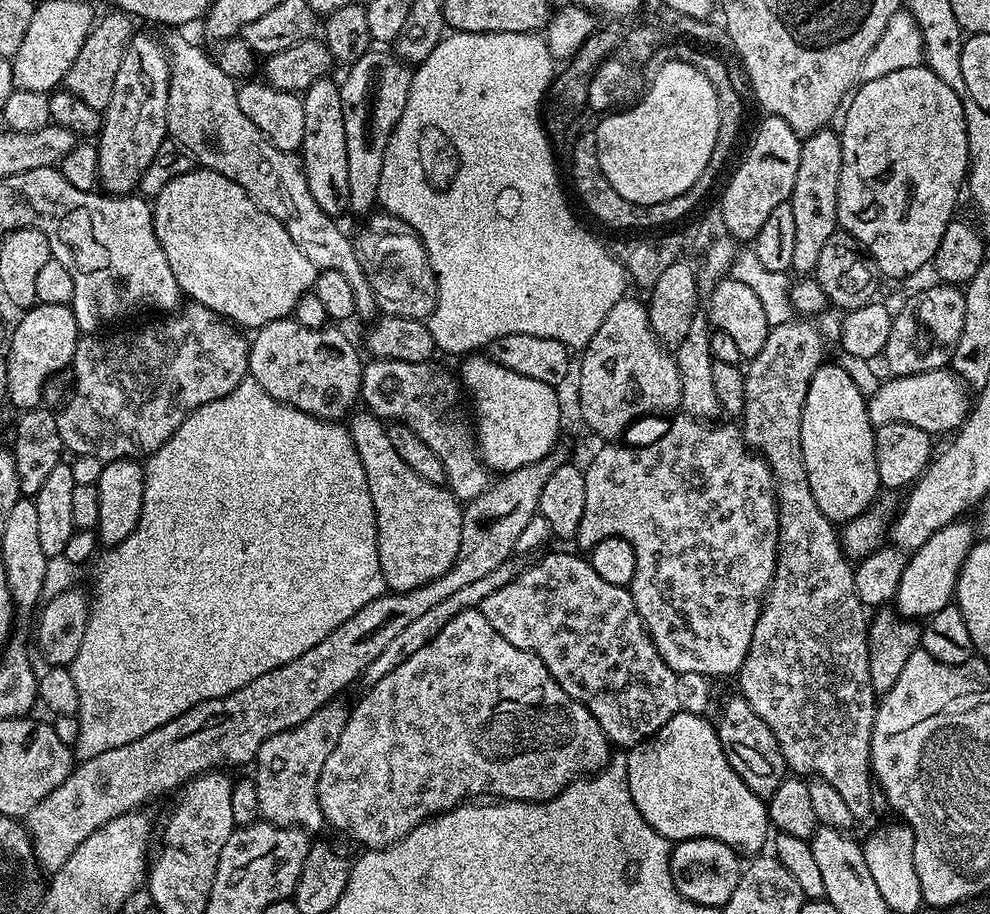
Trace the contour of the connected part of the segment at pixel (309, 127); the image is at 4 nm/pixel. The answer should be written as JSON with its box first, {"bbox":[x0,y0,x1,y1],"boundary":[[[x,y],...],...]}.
{"bbox":[298,78,350,218],"boundary":[[[332,78],[318,80],[302,94],[304,125],[298,159],[304,165],[310,195],[318,207],[333,218],[349,211],[350,182],[346,163],[346,125],[342,123],[342,98],[339,83]]]}

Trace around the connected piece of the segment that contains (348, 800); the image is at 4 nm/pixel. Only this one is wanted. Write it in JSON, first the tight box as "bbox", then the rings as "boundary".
{"bbox":[318,610,610,850],"boundary":[[[469,610],[458,614],[450,622],[446,622],[446,626],[442,629],[433,640],[426,642],[426,646],[422,646],[422,650],[418,650],[415,654],[410,654],[410,658],[406,658],[406,662],[394,666],[394,670],[390,670],[390,674],[386,674],[386,678],[382,678],[376,684],[371,685],[367,689],[368,693],[357,702],[356,705],[351,705],[348,713],[348,721],[342,730],[342,738],[338,738],[338,746],[334,746],[334,750],[330,753],[330,758],[326,758],[326,766],[322,766],[322,774],[318,778],[318,802],[320,809],[324,815],[325,821],[329,825],[333,824],[340,832],[345,832],[348,836],[353,836],[360,844],[365,844],[363,847],[368,850],[377,848],[389,848],[392,844],[397,844],[402,838],[406,838],[406,834],[410,834],[410,830],[414,830],[423,820],[430,820],[437,816],[439,812],[449,812],[451,808],[465,802],[476,802],[481,798],[495,798],[497,801],[502,800],[549,800],[554,798],[562,791],[566,785],[571,784],[573,780],[579,780],[589,774],[595,774],[608,763],[610,759],[610,743],[606,734],[602,730],[602,726],[594,718],[594,714],[590,714],[590,710],[582,702],[572,700],[570,694],[566,694],[566,690],[562,690],[562,686],[558,686],[558,682],[550,674],[550,670],[546,670],[546,666],[542,662],[542,658],[538,658],[533,652],[522,650],[518,646],[510,646],[510,642],[506,642],[506,638],[502,638],[502,634],[498,634],[498,630],[494,630],[494,626],[490,626],[490,622],[486,622],[486,618],[478,610]]]}

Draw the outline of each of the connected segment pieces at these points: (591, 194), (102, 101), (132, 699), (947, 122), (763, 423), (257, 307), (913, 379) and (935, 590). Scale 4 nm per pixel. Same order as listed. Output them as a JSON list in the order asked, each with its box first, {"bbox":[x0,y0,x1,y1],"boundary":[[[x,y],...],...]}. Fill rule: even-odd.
[{"bbox":[570,156,714,230],"boundary":[[[578,156],[578,160],[570,160],[570,170],[572,170],[572,188],[576,191],[577,198],[584,203],[585,210],[594,219],[601,220],[602,223],[609,224],[612,228],[660,230],[665,226],[675,225],[688,218],[683,218],[683,216],[690,215],[703,202],[704,195],[711,193],[714,188],[708,183],[708,172],[702,170],[702,174],[698,174],[698,182],[694,182],[694,186],[690,186],[690,190],[686,190],[680,196],[657,204],[635,204],[626,202],[626,198],[622,198],[622,194],[618,194],[618,190],[614,190],[614,186],[610,186],[610,182],[606,182],[598,176],[598,170],[602,170],[602,166],[599,162],[594,162],[594,156]]]},{"bbox":[63,10,134,110],"boundary":[[[111,10],[104,17],[93,23],[78,58],[74,58],[74,66],[66,70],[63,87],[73,96],[82,98],[86,106],[103,110],[110,102],[110,94],[114,94],[114,78],[118,74],[118,65],[122,62],[122,54],[128,48],[134,35],[133,17],[126,12]]]},{"bbox":[70,378,386,760],"boundary":[[[245,378],[233,392],[226,394],[226,398],[218,398],[214,402],[206,402],[206,406],[202,406],[190,413],[186,418],[186,422],[182,422],[182,426],[178,426],[178,430],[174,430],[171,438],[153,456],[147,457],[143,469],[142,514],[138,518],[136,529],[122,543],[111,545],[105,551],[108,553],[104,557],[101,555],[95,561],[95,564],[97,563],[96,593],[93,591],[90,596],[88,625],[86,626],[86,634],[82,634],[82,646],[78,646],[78,654],[70,665],[74,686],[78,686],[80,729],[78,730],[78,738],[74,748],[80,760],[89,760],[92,756],[102,754],[102,750],[114,750],[114,746],[126,746],[130,742],[150,734],[150,730],[158,730],[158,726],[178,718],[178,714],[190,710],[195,704],[201,704],[214,698],[222,698],[226,694],[230,694],[234,690],[254,682],[254,678],[262,678],[262,674],[270,674],[270,670],[286,666],[286,662],[294,662],[294,658],[298,658],[298,654],[310,650],[310,646],[318,646],[318,642],[322,642],[322,638],[326,638],[326,634],[330,634],[330,630],[342,626],[342,622],[346,622],[346,618],[350,618],[350,614],[358,614],[358,610],[362,610],[362,606],[366,606],[366,602],[374,602],[374,598],[384,595],[386,591],[382,570],[379,566],[378,546],[376,545],[375,510],[371,504],[366,474],[362,470],[362,462],[358,458],[358,450],[354,446],[348,429],[343,423],[319,420],[317,416],[311,416],[294,406],[278,402],[274,398],[270,398],[270,394],[266,394],[266,390],[262,390],[262,386],[258,386],[258,382]]]},{"bbox":[836,66,970,280],"boundary":[[[926,66],[894,70],[894,74],[885,74],[882,78],[874,78],[870,82],[860,84],[851,93],[843,109],[842,120],[843,116],[844,129],[839,129],[838,132],[842,146],[842,178],[838,182],[838,210],[836,211],[839,227],[849,232],[864,247],[864,251],[872,257],[872,263],[883,275],[885,272],[886,275],[900,280],[903,276],[914,275],[919,268],[927,269],[938,250],[938,242],[942,242],[942,234],[946,234],[946,226],[957,215],[956,203],[960,200],[960,192],[962,196],[970,167],[966,118],[958,94],[954,94],[954,90],[950,90],[950,86],[946,86],[946,82],[942,82],[942,78],[938,78],[938,74],[934,74]]]},{"bbox":[738,318,878,820],"boundary":[[[792,318],[785,324],[773,323],[766,334],[766,342],[762,345],[762,350],[758,350],[756,356],[747,361],[746,371],[744,372],[744,385],[746,386],[746,398],[744,399],[744,410],[742,413],[742,431],[744,442],[758,456],[763,456],[764,461],[770,466],[772,471],[772,480],[776,484],[776,513],[780,523],[780,538],[778,541],[778,551],[776,554],[776,573],[772,575],[772,585],[768,587],[768,593],[764,596],[764,605],[760,611],[758,622],[754,626],[754,638],[750,638],[750,650],[744,659],[744,665],[738,673],[740,680],[739,695],[754,706],[754,714],[770,726],[770,734],[778,738],[780,752],[784,756],[785,765],[793,773],[799,774],[804,778],[815,778],[830,782],[838,794],[842,794],[842,799],[846,801],[846,806],[850,806],[850,814],[857,820],[864,820],[868,815],[873,815],[872,798],[874,795],[874,777],[872,775],[872,727],[876,717],[876,705],[878,703],[878,693],[870,682],[870,658],[868,657],[868,625],[869,617],[864,617],[866,605],[860,601],[858,594],[854,590],[853,565],[844,554],[840,546],[840,537],[838,528],[833,521],[818,510],[818,502],[814,502],[814,494],[810,494],[810,478],[806,478],[806,462],[802,458],[802,406],[806,402],[806,390],[810,388],[810,378],[819,370],[821,364],[825,363],[824,340],[820,337],[820,332],[815,328],[813,321],[808,318]]]},{"bbox":[151,166,318,330],"boundary":[[[203,166],[193,167],[178,178],[166,182],[151,205],[154,234],[174,272],[181,293],[189,301],[206,306],[233,325],[255,330],[275,320],[287,320],[295,313],[298,298],[313,291],[318,269],[294,241],[290,234],[266,210],[262,210],[230,178]]]},{"bbox":[867,368,970,434],"boundary":[[[948,368],[930,370],[922,374],[906,374],[905,376],[888,376],[885,384],[880,384],[867,397],[868,417],[874,426],[890,422],[906,422],[910,426],[918,426],[918,430],[926,430],[929,434],[936,432],[955,433],[964,423],[970,411],[969,389],[955,372]]]},{"bbox":[894,522,974,618],"boundary":[[[953,522],[942,526],[921,548],[908,556],[906,570],[902,570],[902,582],[894,597],[895,611],[905,618],[927,618],[953,603],[956,595],[958,574],[974,543],[974,528],[971,523]]]}]

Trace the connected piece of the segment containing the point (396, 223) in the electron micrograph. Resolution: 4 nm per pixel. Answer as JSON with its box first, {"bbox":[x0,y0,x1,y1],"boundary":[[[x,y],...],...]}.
{"bbox":[354,210,436,321],"boundary":[[[383,210],[373,211],[365,220],[368,221],[361,226],[360,233],[355,233],[354,245],[358,262],[366,274],[366,282],[370,282],[370,290],[376,299],[377,309],[386,316],[427,321],[428,315],[436,305],[436,275],[428,261],[424,243],[410,225],[396,216],[389,216]]]}

